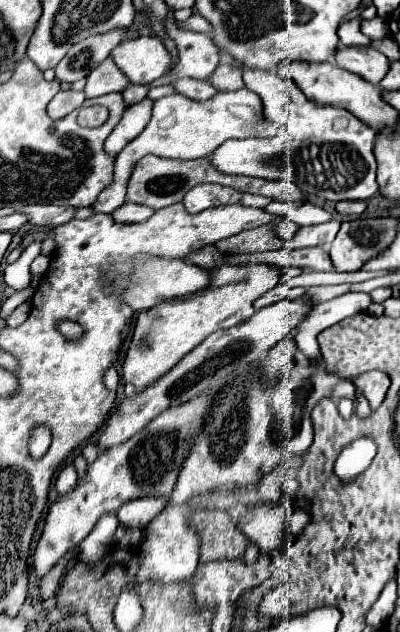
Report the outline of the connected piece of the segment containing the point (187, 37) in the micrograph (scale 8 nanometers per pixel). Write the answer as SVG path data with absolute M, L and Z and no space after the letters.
M166 22L166 30L178 46L178 64L170 74L151 82L150 87L169 85L178 78L208 80L220 62L220 50L214 46L214 42L202 32L178 30L170 22Z

